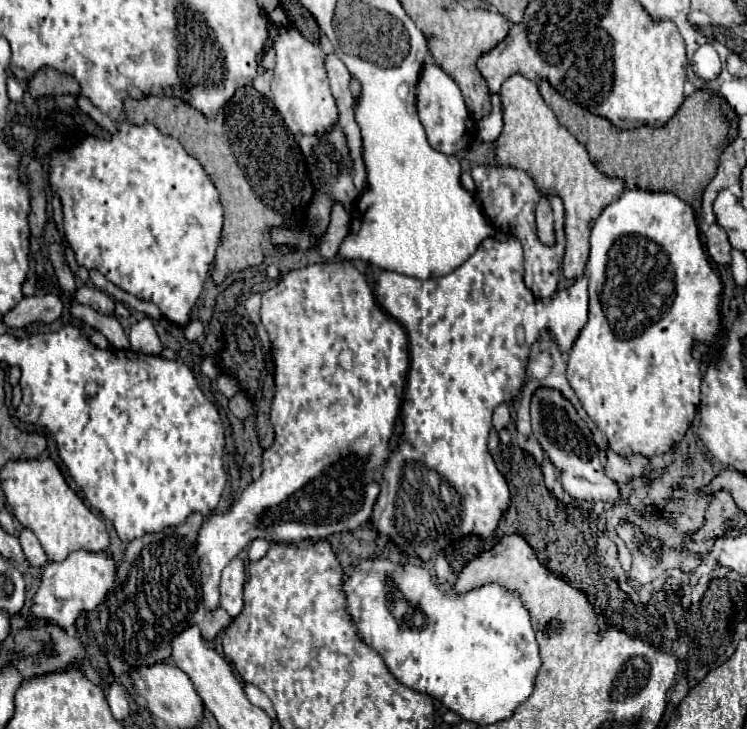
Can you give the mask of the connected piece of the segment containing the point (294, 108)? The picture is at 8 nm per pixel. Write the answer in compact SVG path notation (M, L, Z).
M297 29L274 39L276 69L271 84L273 103L282 115L286 127L298 135L318 135L330 131L338 123L338 107L332 97L324 66L325 52L318 43L308 41Z

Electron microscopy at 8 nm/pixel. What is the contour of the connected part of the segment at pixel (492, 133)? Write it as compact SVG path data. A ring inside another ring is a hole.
M494 93L492 95L492 110L484 119L477 122L477 138L484 143L492 143L498 139L503 128L503 114L500 109L500 97Z

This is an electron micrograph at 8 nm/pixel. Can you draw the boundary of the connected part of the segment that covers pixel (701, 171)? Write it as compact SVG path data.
M538 81L542 99L558 117L580 145L586 147L590 161L606 177L616 177L626 183L630 189L646 191L668 191L682 197L682 201L696 205L702 199L702 191L712 181L718 157L726 147L728 123L720 111L720 97L706 89L694 91L686 97L680 111L664 127L640 127L636 131L618 131L604 117L592 115L580 105L566 101L556 93L548 81Z

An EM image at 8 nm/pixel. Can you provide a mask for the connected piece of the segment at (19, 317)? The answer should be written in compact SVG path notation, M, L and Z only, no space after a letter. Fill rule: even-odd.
M56 295L24 297L10 313L2 317L8 329L26 329L32 323L52 323L62 313L62 299Z

